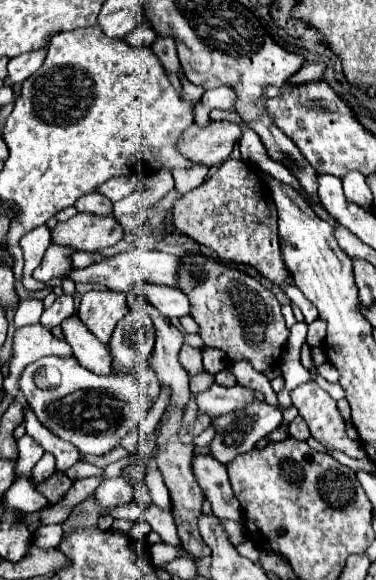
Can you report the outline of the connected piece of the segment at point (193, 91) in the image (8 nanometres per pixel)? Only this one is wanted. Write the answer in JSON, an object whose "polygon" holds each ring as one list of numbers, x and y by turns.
{"polygon":[[183,72,180,74,180,81,182,83,182,91,180,94,181,98,191,106,194,106,195,102,201,99,205,92,204,88,202,86,192,84]]}

